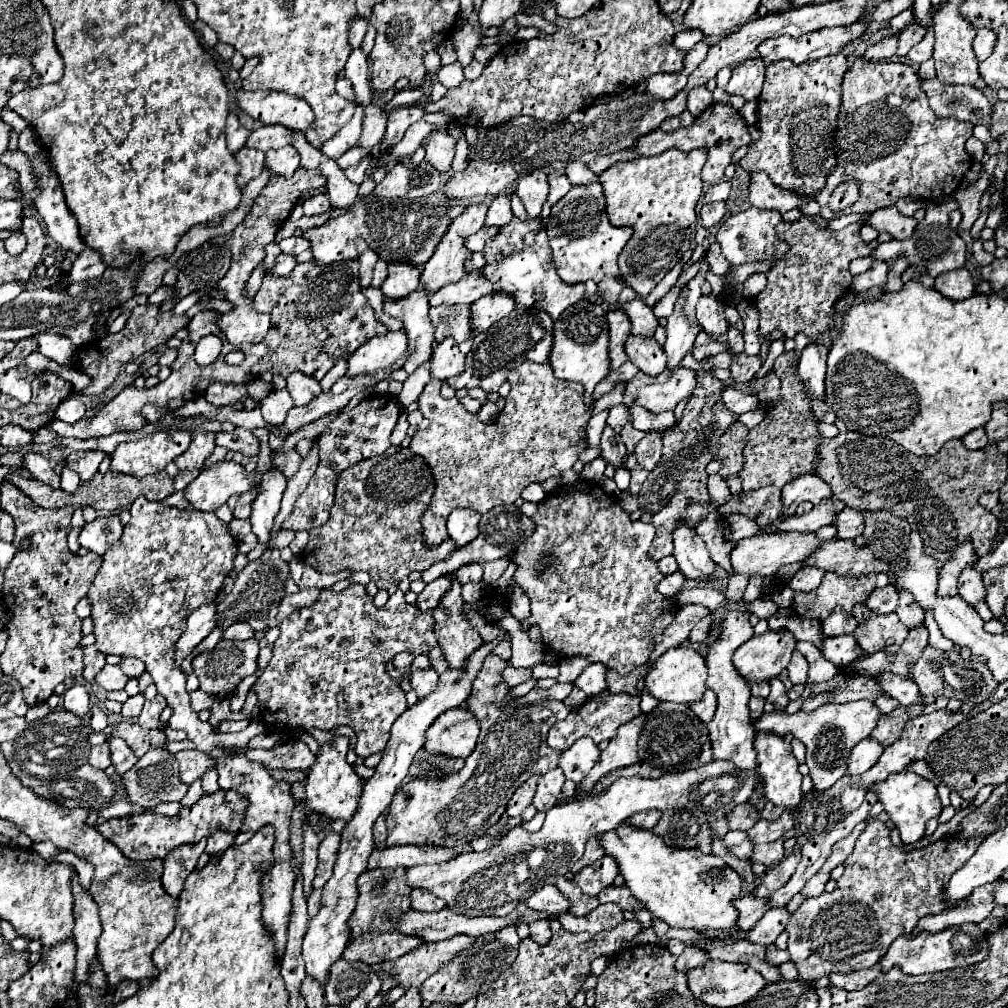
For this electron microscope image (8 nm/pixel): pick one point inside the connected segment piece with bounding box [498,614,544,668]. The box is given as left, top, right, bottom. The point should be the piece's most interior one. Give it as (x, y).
(525, 653)

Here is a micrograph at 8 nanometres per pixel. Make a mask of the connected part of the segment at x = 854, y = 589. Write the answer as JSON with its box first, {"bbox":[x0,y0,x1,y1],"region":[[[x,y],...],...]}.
{"bbox":[792,572,876,622],"region":[[[826,572],[822,584],[816,590],[812,590],[810,594],[808,592],[794,594],[792,608],[800,618],[816,618],[822,622],[830,616],[830,612],[834,612],[836,606],[840,606],[844,612],[852,612],[856,604],[866,602],[866,596],[870,596],[874,588],[876,588],[876,574],[854,578]]]}

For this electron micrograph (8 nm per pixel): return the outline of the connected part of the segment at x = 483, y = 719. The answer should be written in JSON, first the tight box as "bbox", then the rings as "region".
{"bbox":[386,656,558,848],"region":[[[486,656],[482,670],[478,672],[472,692],[466,700],[468,710],[472,710],[472,714],[480,720],[480,736],[478,736],[478,744],[474,748],[474,752],[466,758],[466,766],[460,772],[448,774],[444,778],[434,778],[434,780],[412,780],[408,784],[404,784],[396,794],[394,800],[390,804],[390,812],[386,816],[386,824],[388,824],[388,838],[386,838],[386,846],[396,846],[396,844],[438,844],[438,846],[446,846],[446,848],[454,848],[460,844],[470,844],[474,838],[480,838],[492,824],[498,822],[498,818],[504,814],[506,802],[510,800],[510,796],[514,794],[514,790],[530,776],[530,774],[546,774],[548,770],[558,766],[558,750],[548,748],[546,744],[546,736],[548,730],[554,726],[556,718],[550,710],[546,708],[538,708],[538,706],[520,706],[520,704],[512,704],[512,706],[502,706],[508,696],[508,686],[502,682],[502,670],[504,670],[506,662],[498,656]]]}

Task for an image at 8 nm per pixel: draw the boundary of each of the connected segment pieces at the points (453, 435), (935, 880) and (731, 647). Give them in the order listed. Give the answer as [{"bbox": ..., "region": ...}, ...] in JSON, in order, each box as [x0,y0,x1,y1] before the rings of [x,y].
[{"bbox":[410,362,592,546],"region":[[[524,362],[522,366],[514,368],[508,374],[508,382],[512,388],[506,398],[506,406],[490,424],[482,424],[478,416],[464,412],[464,406],[458,402],[458,398],[442,398],[440,380],[430,380],[420,394],[420,412],[430,420],[430,426],[412,436],[410,450],[418,452],[428,462],[436,482],[436,494],[432,496],[430,508],[422,514],[424,542],[430,546],[448,538],[446,518],[454,508],[472,508],[484,514],[498,504],[514,504],[528,484],[542,482],[550,476],[560,476],[564,470],[570,470],[578,460],[578,454],[586,448],[578,428],[584,428],[592,414],[582,402],[584,390],[580,384],[558,380],[550,372],[550,366],[536,362]]]},{"bbox":[786,818,984,982],"region":[[[870,818],[870,820],[868,820],[866,830],[864,830],[864,832],[858,836],[858,840],[856,840],[856,846],[854,846],[852,854],[850,854],[850,856],[846,858],[846,862],[844,862],[844,874],[842,874],[842,878],[838,880],[838,888],[836,888],[834,892],[830,892],[830,894],[828,894],[828,892],[824,892],[824,894],[820,894],[818,898],[806,898],[806,900],[800,904],[800,908],[792,914],[792,918],[790,918],[788,926],[786,926],[786,932],[790,934],[790,938],[788,938],[788,952],[790,952],[790,960],[796,964],[796,970],[798,970],[798,974],[800,974],[800,978],[802,978],[804,982],[814,982],[814,980],[818,980],[818,978],[822,978],[822,976],[826,976],[826,974],[832,974],[832,972],[848,974],[848,972],[854,972],[854,970],[872,968],[872,966],[874,966],[874,964],[876,964],[876,962],[886,954],[886,950],[888,950],[888,946],[892,944],[892,940],[894,940],[898,934],[902,934],[902,930],[904,930],[904,932],[912,932],[912,930],[918,926],[918,920],[920,920],[920,918],[930,916],[930,914],[944,912],[944,910],[948,910],[948,908],[954,908],[956,904],[946,900],[944,886],[948,884],[950,876],[952,876],[958,868],[962,868],[962,866],[964,866],[964,862],[966,862],[966,860],[976,852],[976,848],[980,846],[980,842],[982,842],[982,840],[984,840],[984,836],[966,838],[966,840],[960,840],[958,836],[944,836],[944,838],[940,838],[940,840],[936,840],[936,842],[930,842],[930,844],[926,844],[926,846],[922,846],[922,848],[916,848],[916,850],[912,850],[912,852],[904,852],[902,848],[898,848],[898,846],[894,846],[894,844],[890,842],[886,824]]]},{"bbox":[706,612,766,808],"region":[[[728,612],[724,618],[724,628],[722,634],[716,642],[710,644],[708,648],[708,656],[706,656],[706,664],[708,664],[708,680],[706,686],[712,688],[718,696],[718,708],[714,718],[708,722],[708,734],[710,734],[710,742],[712,742],[712,760],[730,760],[740,772],[750,772],[756,778],[756,786],[754,792],[750,794],[750,798],[746,800],[752,808],[762,808],[766,804],[766,796],[764,796],[764,780],[762,774],[758,772],[758,762],[756,762],[756,752],[752,746],[754,740],[754,726],[750,722],[750,712],[748,712],[748,698],[750,698],[750,686],[748,682],[734,670],[732,666],[732,654],[734,650],[744,644],[746,640],[750,640],[752,636],[752,626],[748,622],[750,614],[748,612]]]}]

